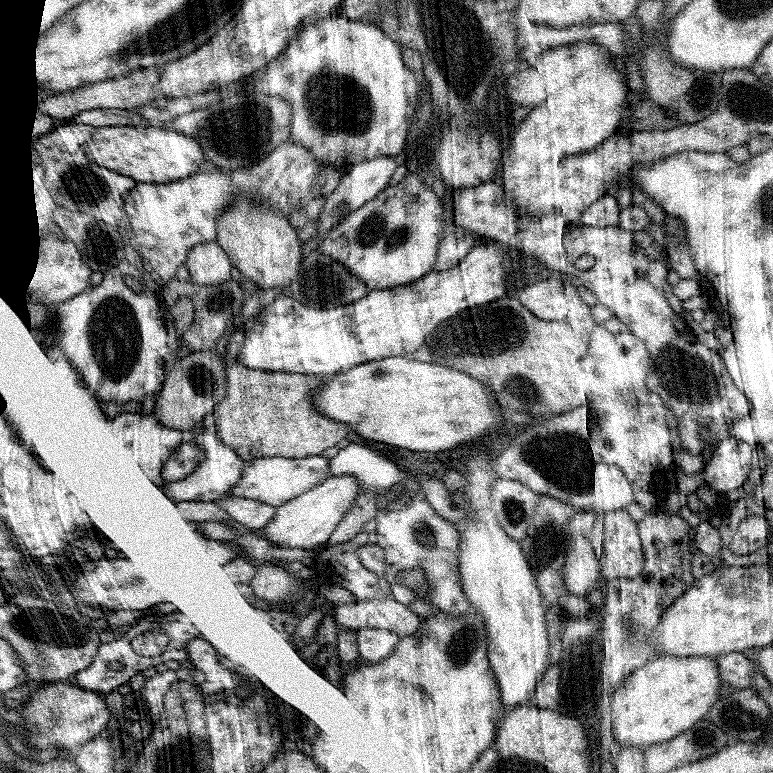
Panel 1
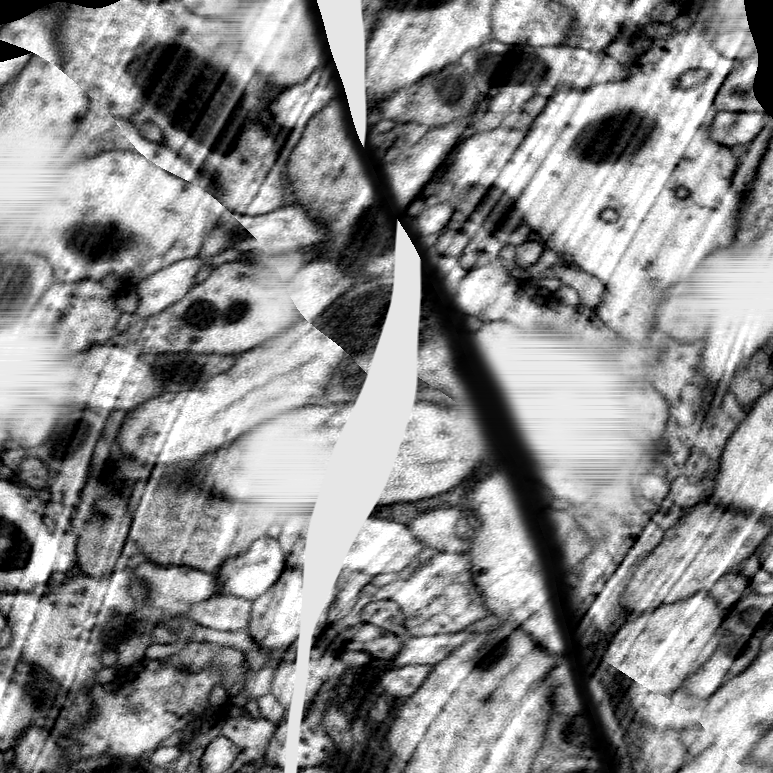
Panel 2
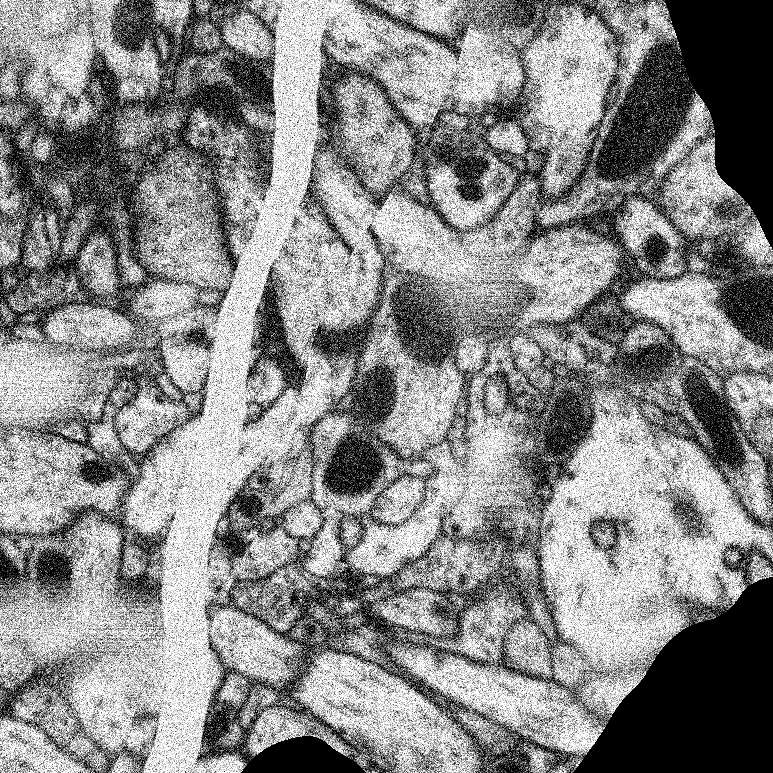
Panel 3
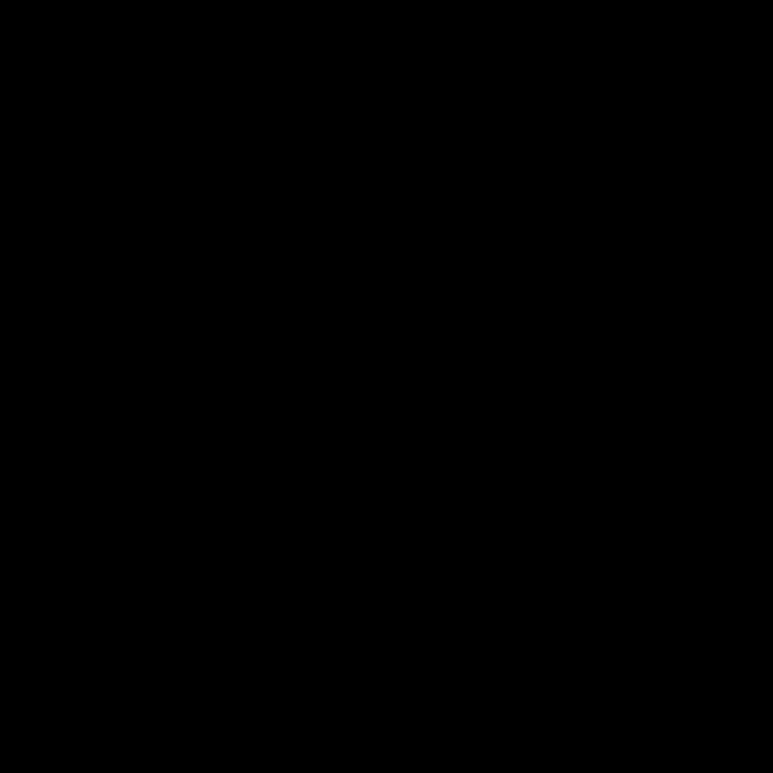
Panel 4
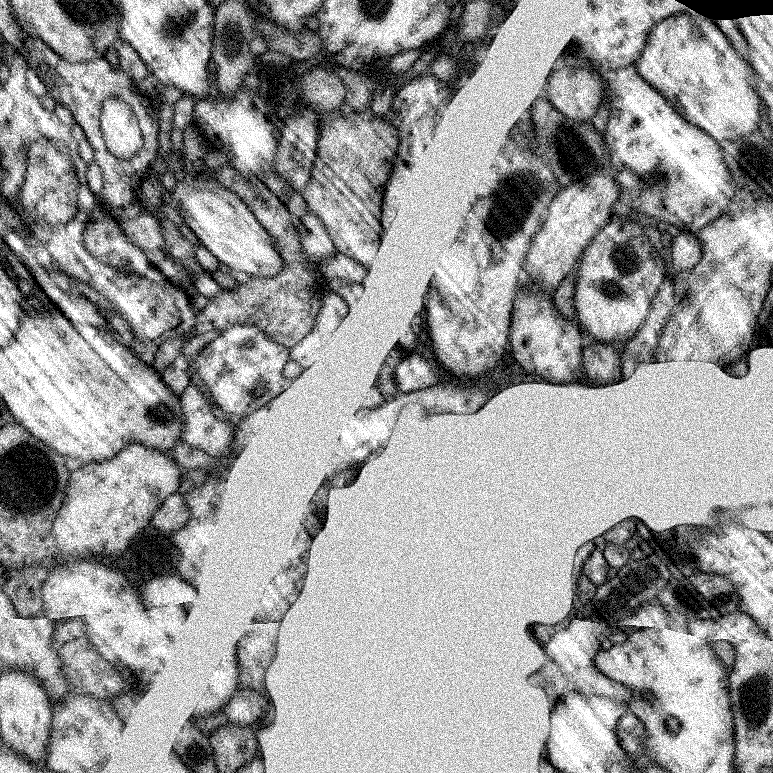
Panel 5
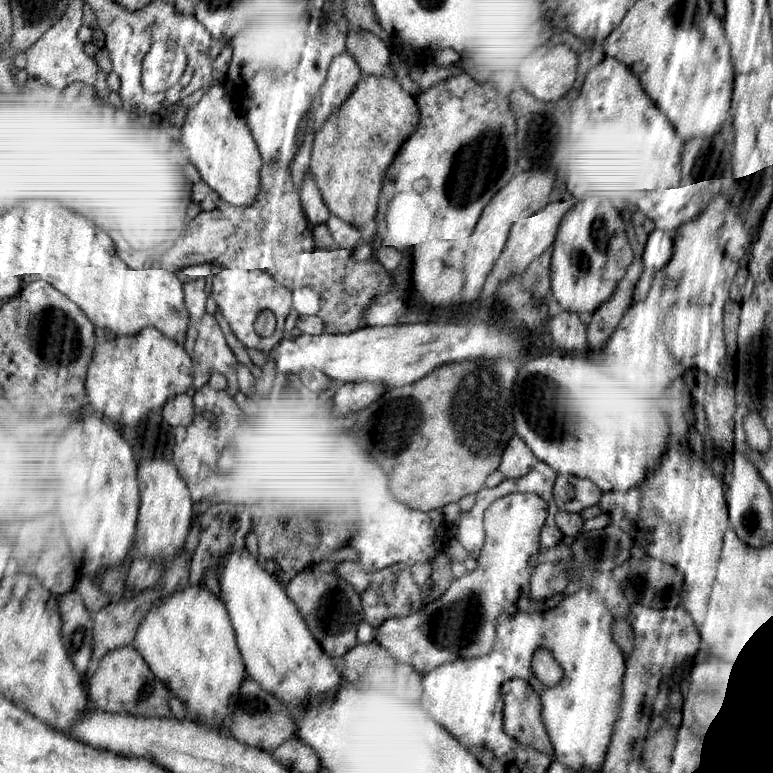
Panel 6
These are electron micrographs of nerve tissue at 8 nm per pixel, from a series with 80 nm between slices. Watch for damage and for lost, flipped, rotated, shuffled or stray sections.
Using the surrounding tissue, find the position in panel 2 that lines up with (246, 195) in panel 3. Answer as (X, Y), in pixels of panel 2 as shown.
(187, 473)

